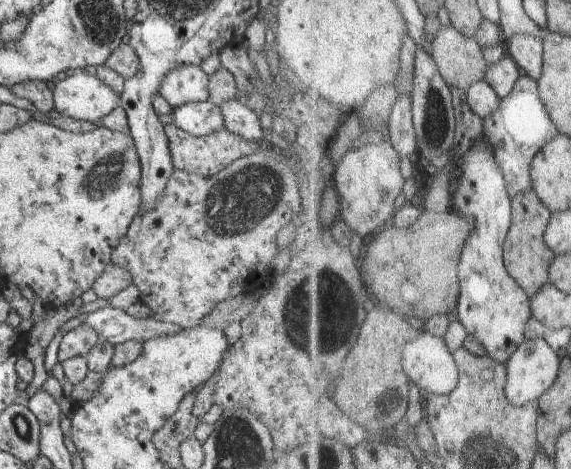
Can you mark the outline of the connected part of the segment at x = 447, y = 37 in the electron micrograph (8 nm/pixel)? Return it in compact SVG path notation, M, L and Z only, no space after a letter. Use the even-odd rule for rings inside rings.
M451 26L440 31L432 53L448 84L469 91L490 73L486 49L478 37L466 36Z

